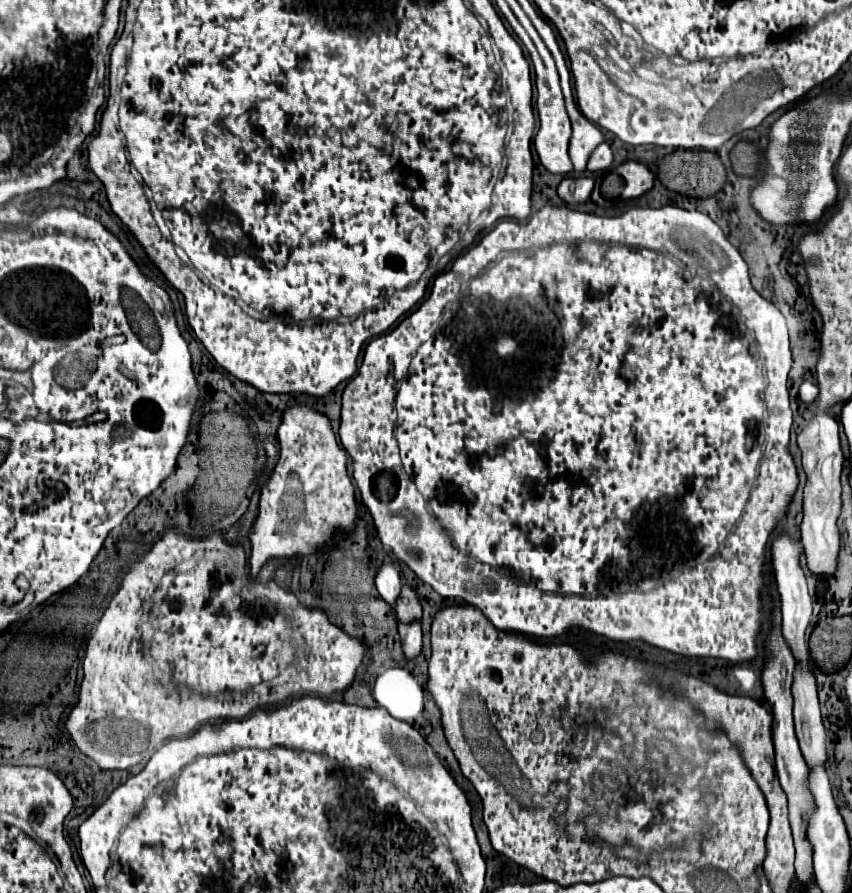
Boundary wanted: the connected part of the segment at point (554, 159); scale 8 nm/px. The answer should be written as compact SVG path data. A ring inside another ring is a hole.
M515 27L515 33L519 37L523 37L525 47L529 51L529 57L533 61L533 67L535 67L535 85L537 85L537 113L539 113L539 131L535 135L535 151L543 163L543 167L551 173L573 173L573 165L571 165L571 159L567 155L567 145L569 145L569 137L571 137L571 123L569 123L569 117L567 117L567 111L565 111L565 101L563 101L563 93L561 93L561 87L559 87L559 75L557 75L557 69L555 69L555 61L551 57L551 53L543 47L543 43L539 39L533 39L533 35L527 33L525 27Z

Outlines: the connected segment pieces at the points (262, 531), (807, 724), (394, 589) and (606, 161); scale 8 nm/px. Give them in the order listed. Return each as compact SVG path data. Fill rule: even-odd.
M289 407L283 415L283 423L279 425L277 437L281 445L279 461L277 461L277 467L273 469L271 479L261 489L259 517L249 535L251 539L249 565L251 565L253 577L259 573L263 563L271 557L293 557L297 553L309 555L315 549L321 549L323 543L331 539L337 529L351 531L355 525L355 517L357 517L355 493L353 493L351 479L347 475L347 453L339 449L335 435L331 431L329 419L307 407Z
M801 661L795 663L791 693L793 693L795 733L799 739L801 753L809 765L825 763L827 733L821 721L819 701L817 701L817 683L815 683L815 675Z
M385 561L379 571L377 571L377 577L375 577L375 585L377 585L377 591L379 595L389 603L389 605L395 605L395 599L401 591L401 581L399 581L399 573L397 569L393 567L391 561Z
M601 143L601 145L593 151L593 155L589 157L587 169L589 169L589 171L607 171L607 169L611 167L611 163L613 163L613 153L611 153L611 149L609 149L607 143Z

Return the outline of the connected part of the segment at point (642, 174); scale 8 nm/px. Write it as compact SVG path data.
M625 161L615 171L625 179L625 191L623 191L625 199L641 197L653 187L653 181L655 181L653 173L647 169L647 165L639 161Z

